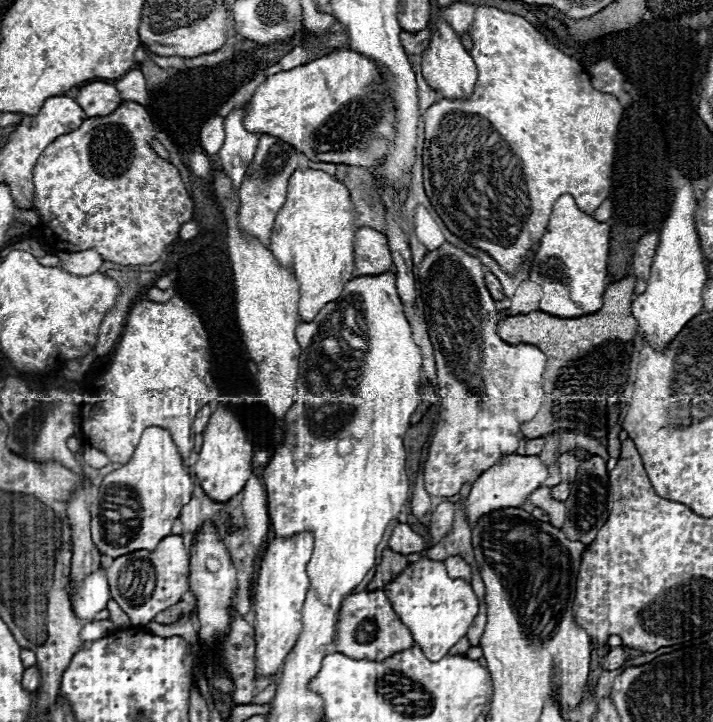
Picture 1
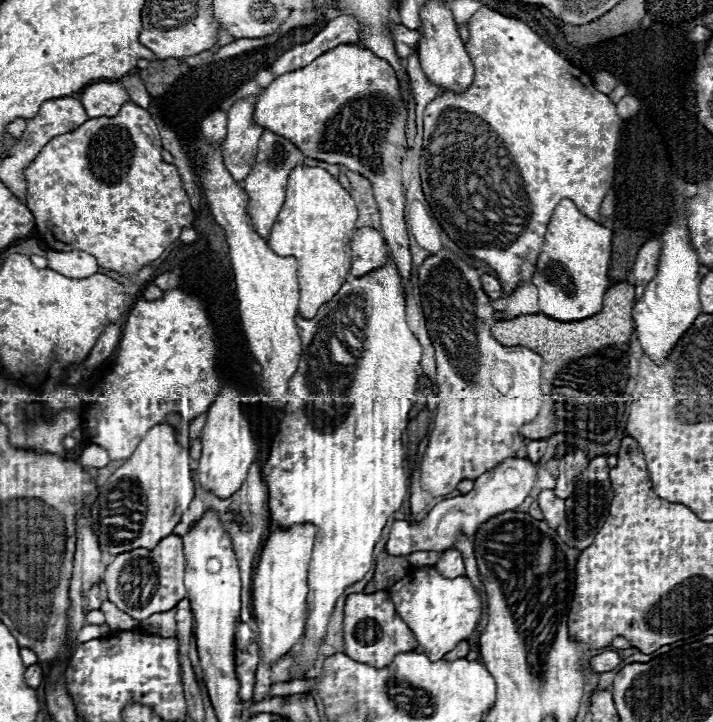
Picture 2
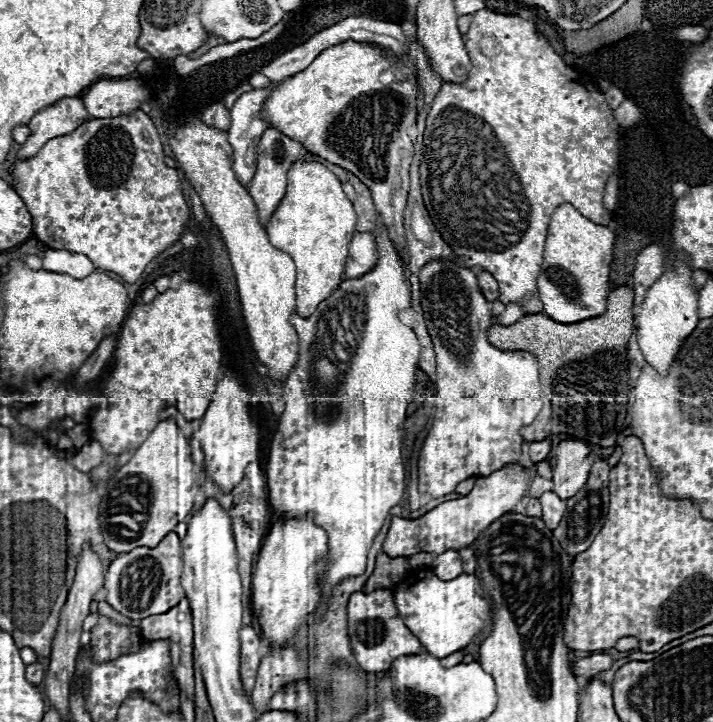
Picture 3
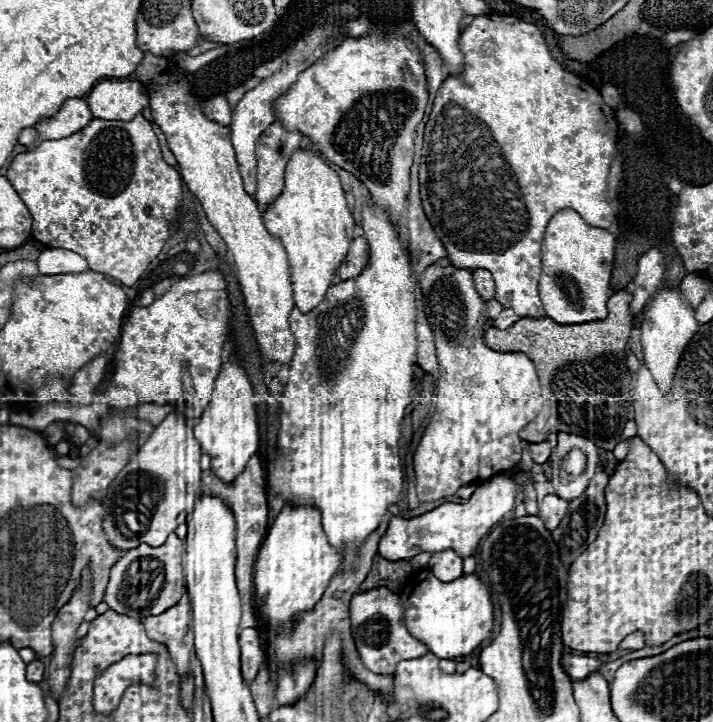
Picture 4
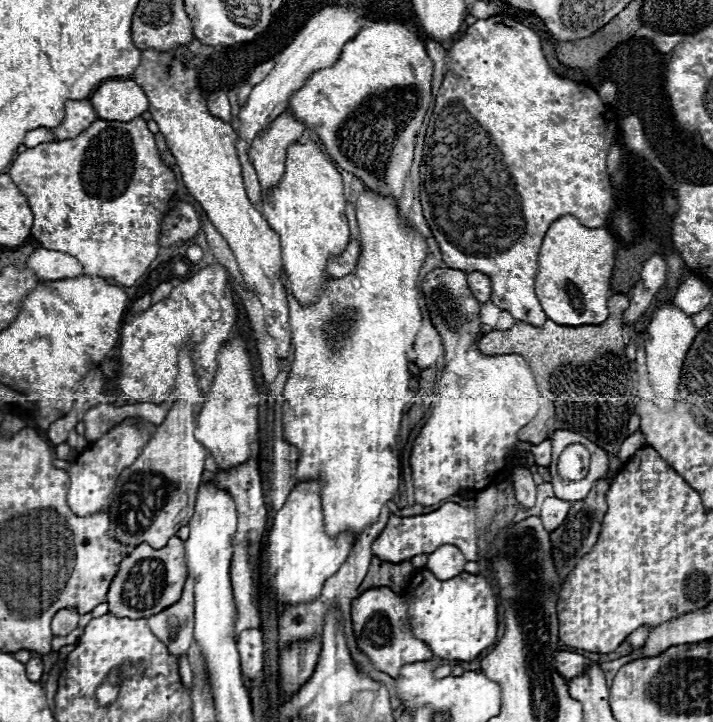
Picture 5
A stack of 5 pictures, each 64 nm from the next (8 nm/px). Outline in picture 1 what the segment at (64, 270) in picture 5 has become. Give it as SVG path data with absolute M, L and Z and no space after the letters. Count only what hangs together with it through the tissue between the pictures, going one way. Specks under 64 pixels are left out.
M80 250L80 252L60 252L58 254L62 258L60 268L72 272L72 274L80 274L80 276L88 276L98 272L98 268L102 266L102 258L96 250Z

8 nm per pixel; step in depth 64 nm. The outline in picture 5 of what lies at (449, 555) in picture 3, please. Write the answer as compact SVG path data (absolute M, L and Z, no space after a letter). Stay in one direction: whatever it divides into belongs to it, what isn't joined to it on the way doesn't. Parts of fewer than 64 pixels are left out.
M440 546L436 548L430 558L426 568L438 578L438 580L452 580L464 572L466 558L456 550L456 546Z

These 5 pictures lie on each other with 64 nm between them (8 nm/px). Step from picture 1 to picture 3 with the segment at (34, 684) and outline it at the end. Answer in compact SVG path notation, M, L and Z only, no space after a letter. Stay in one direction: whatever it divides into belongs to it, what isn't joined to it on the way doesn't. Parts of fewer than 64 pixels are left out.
M34 662L34 664L26 666L26 680L30 684L40 684L42 678L44 678L44 668L42 668L40 662Z

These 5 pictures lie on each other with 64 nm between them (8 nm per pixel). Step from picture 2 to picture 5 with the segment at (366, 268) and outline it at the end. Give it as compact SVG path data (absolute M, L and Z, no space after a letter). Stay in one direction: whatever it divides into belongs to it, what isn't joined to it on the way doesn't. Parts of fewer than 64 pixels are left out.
M350 240L350 244L344 250L344 254L340 254L336 258L330 258L328 274L336 276L336 278L352 274L356 270L358 258L360 258L360 242L358 240Z

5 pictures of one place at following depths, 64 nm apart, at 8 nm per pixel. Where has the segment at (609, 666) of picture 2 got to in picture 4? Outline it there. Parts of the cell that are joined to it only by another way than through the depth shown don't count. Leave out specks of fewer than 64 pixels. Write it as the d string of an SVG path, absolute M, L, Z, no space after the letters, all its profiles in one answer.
M564 656L564 670L568 670L568 676L572 680L582 680L590 676L592 672L598 672L602 668L600 658L588 658L588 656Z

